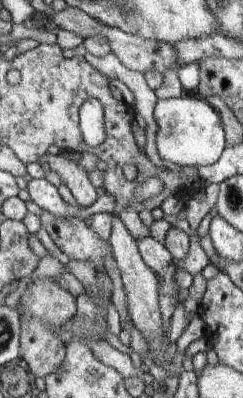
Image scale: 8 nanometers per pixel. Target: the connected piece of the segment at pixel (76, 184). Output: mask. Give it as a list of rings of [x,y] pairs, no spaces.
[[[59,154],[54,155],[48,165],[58,173],[63,184],[72,192],[78,206],[88,208],[96,202],[101,190],[94,188],[88,179],[87,172],[79,163],[68,161],[62,154]]]

